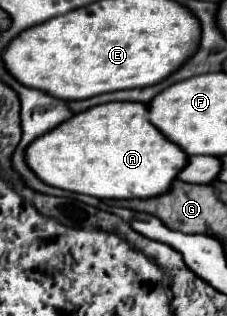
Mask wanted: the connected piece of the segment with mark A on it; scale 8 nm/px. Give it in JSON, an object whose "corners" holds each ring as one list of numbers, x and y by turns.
{"corners":[[104,103,76,113,64,125,36,137,26,147,24,159,46,185,98,199,142,199,166,193,188,155,148,121,144,103]]}

